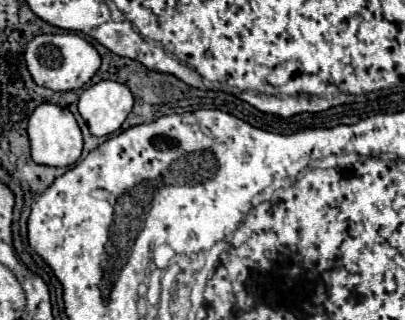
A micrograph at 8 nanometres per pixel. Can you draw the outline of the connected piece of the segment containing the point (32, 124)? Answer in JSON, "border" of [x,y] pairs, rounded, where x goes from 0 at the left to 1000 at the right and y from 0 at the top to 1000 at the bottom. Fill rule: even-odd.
{"border":[[[104,322],[94,328],[94,341],[84,341],[79,366],[69,372],[69,428],[74,428],[79,497],[99,516],[168,522],[183,516],[202,478],[207,441],[188,366],[163,334],[143,334],[133,322]]]}

